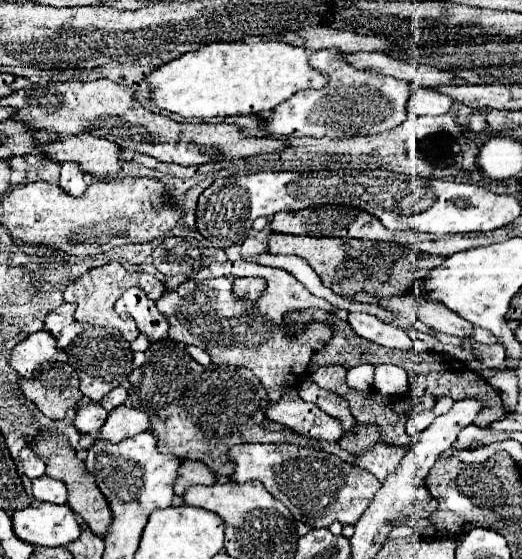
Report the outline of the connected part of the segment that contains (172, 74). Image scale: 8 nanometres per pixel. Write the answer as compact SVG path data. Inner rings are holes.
M286 41L256 43L212 43L198 51L158 67L148 75L152 101L166 111L182 117L228 117L270 113L278 103L290 99L300 89L320 89L328 85L328 75L308 65L308 51Z

